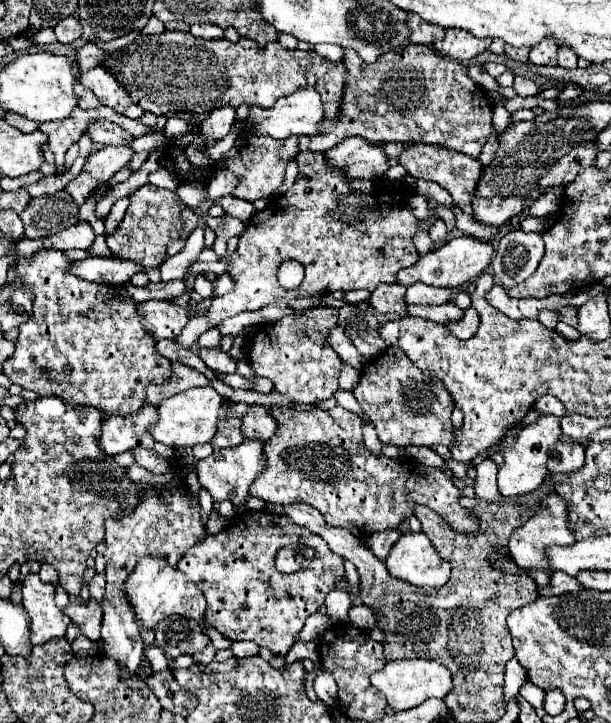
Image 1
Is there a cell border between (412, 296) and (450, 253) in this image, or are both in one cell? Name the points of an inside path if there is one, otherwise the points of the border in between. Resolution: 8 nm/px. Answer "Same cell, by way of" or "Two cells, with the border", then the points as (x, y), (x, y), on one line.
Two cells, with the border (408, 286), (413, 285), (414, 283), (422, 282), (426, 285), (433, 285), (436, 287), (451, 287), (456, 290)

